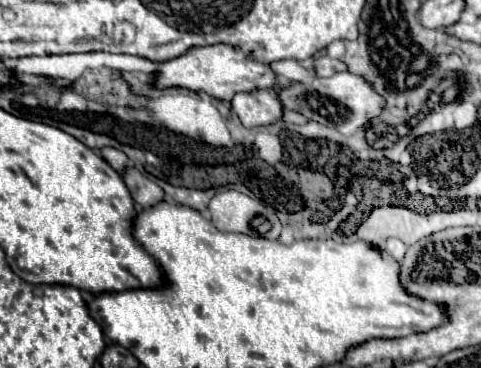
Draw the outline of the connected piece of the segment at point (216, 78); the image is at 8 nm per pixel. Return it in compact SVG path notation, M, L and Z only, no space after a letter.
M208 45L208 47L190 47L184 55L174 57L170 61L156 63L158 69L154 73L154 87L168 89L168 87L182 87L190 91L204 91L210 97L230 101L240 91L260 89L276 89L274 71L254 59L248 59L244 53L234 51L230 45Z

